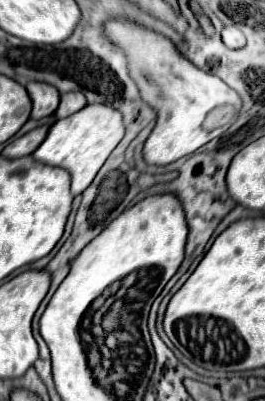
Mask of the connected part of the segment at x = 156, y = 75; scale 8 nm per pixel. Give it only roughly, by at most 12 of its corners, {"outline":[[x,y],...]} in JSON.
{"outline":[[127,21],[125,51],[157,123],[143,149],[169,165],[221,137],[239,93]]}

